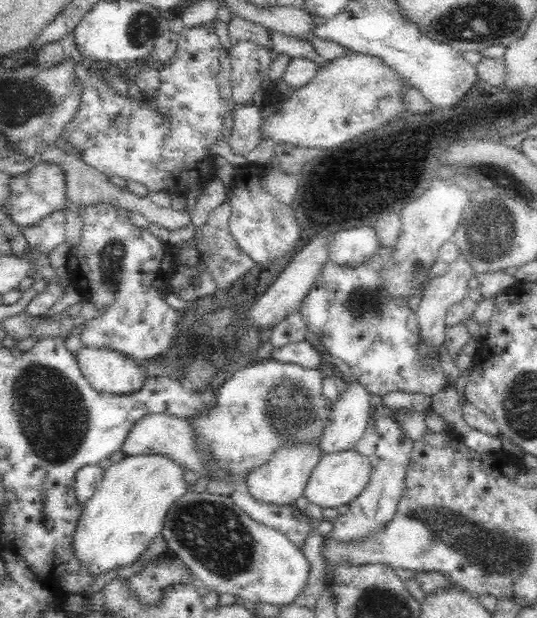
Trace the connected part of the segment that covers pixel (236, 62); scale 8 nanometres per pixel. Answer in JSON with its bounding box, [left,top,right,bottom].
[228,41,273,109]

